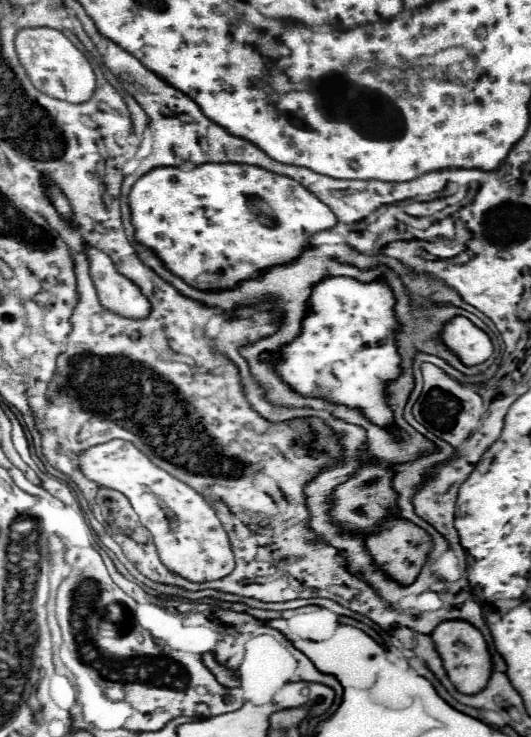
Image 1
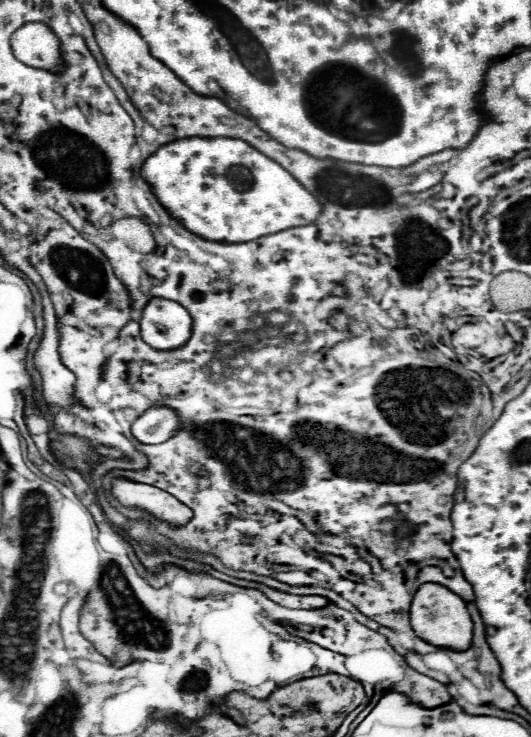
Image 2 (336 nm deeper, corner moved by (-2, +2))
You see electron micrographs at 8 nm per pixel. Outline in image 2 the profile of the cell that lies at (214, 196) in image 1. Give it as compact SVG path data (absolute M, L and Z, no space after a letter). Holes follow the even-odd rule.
M184 138L170 142L160 146L144 162L140 174L152 186L154 196L170 216L180 220L192 234L212 242L252 242L286 228L312 224L322 212L320 202L288 170L236 138Z

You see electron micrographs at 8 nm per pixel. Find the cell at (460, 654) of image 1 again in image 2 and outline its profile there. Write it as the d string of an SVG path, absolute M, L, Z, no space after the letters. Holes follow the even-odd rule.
M422 584L418 588L410 608L410 624L418 638L436 648L464 652L472 646L472 618L464 600L440 584Z

